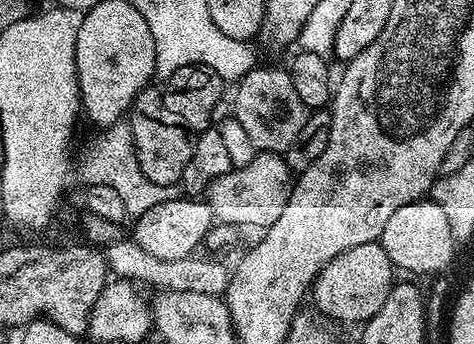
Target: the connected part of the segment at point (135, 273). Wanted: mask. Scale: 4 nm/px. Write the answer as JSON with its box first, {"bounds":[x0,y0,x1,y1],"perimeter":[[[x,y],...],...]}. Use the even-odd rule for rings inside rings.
{"bounds":[105,240,231,295],"perimeter":[[[120,240],[105,250],[107,265],[112,275],[135,281],[139,284],[156,286],[156,291],[176,290],[177,292],[201,292],[214,295],[226,295],[227,285],[231,279],[231,270],[211,258],[192,256],[181,260],[157,260],[157,256],[149,256],[145,248],[141,248],[133,240]]]}

